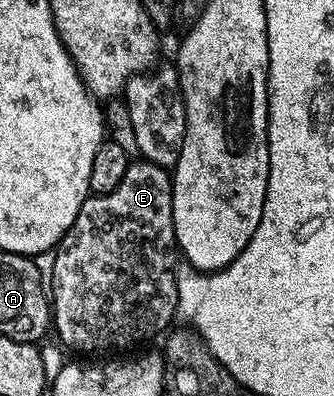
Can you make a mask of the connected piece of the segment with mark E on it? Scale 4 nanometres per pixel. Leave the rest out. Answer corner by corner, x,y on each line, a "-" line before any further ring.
132,160
129,161
128,167
126,168
126,176
122,176
122,184
118,184
118,188
114,188
109,192
109,194
102,194
99,196
90,196
82,204
82,208
78,212
78,216
74,220
74,224
69,228
68,233
64,235
64,238
60,242
59,246
56,247
54,251
54,257
56,259
52,262
52,282
50,278
50,294
51,302
50,309
52,312
52,322
54,323
54,334
61,338
68,346
73,346
76,350
81,350
84,354
92,354
88,356
104,356
107,350
120,350
116,352
124,352
127,346
136,346
139,342
144,342
147,338
152,338
155,334
163,335
165,331
173,325
172,317
175,319
177,317
178,311
176,305
178,304
178,288
176,287
176,271
178,269
178,247
176,245
176,237
174,236
174,220
172,219
172,179
170,177
169,171
163,166
156,166
152,162
146,162
143,160

